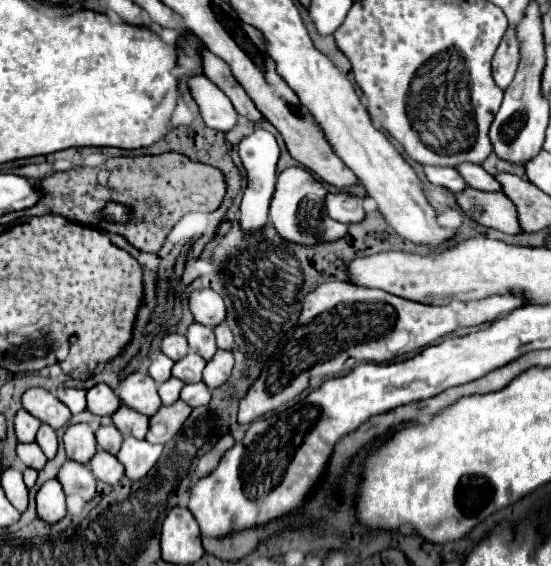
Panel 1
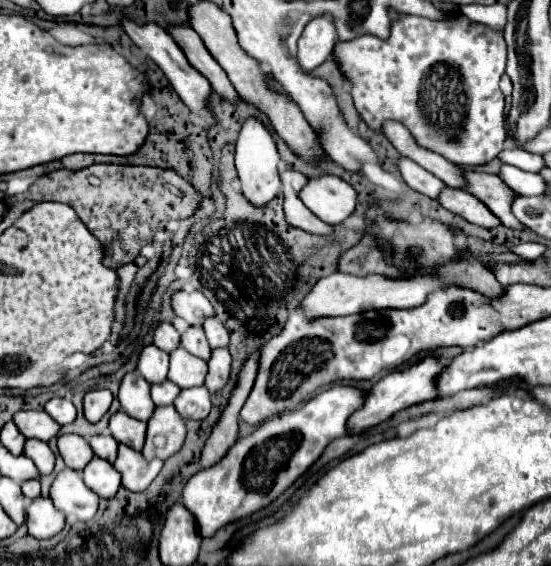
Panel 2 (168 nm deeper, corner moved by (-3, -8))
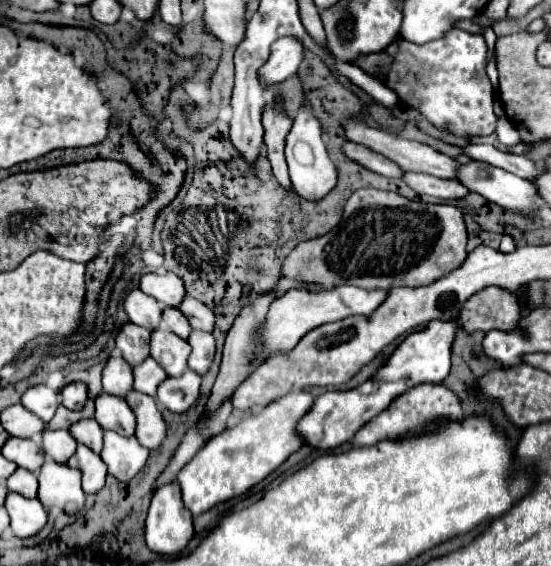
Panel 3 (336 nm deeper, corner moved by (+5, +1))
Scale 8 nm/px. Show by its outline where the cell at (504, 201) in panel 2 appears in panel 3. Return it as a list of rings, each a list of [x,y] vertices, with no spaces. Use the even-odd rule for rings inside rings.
[[[346,121],[344,125],[346,129],[346,137],[348,141],[354,141],[354,143],[362,143],[366,147],[370,147],[372,151],[376,153],[382,153],[386,155],[388,159],[392,159],[394,163],[398,163],[404,171],[414,171],[414,173],[428,173],[432,177],[438,177],[438,179],[456,179],[456,167],[460,167],[460,163],[436,149],[432,149],[430,145],[424,145],[424,143],[418,143],[418,141],[408,141],[404,137],[398,137],[394,133],[388,133],[384,129],[376,129],[376,127],[368,127],[366,123],[358,123],[358,121]]]

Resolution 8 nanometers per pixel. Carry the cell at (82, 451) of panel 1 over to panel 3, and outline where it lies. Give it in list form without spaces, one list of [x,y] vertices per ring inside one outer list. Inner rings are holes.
[[[46,429],[42,447],[44,447],[46,455],[50,455],[56,463],[66,463],[74,455],[78,445],[76,445],[76,439],[72,439],[70,431],[64,431],[64,429],[50,431],[50,429]]]

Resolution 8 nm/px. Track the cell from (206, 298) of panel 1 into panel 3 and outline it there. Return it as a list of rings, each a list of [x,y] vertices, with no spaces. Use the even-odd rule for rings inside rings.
[[[148,273],[148,275],[142,275],[140,289],[146,295],[154,297],[156,301],[160,301],[164,307],[180,307],[180,303],[186,297],[184,283],[174,273],[164,273],[164,275]]]

